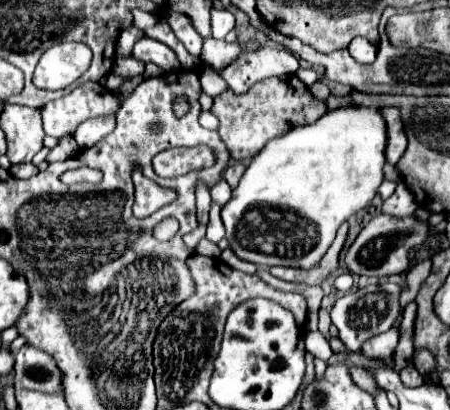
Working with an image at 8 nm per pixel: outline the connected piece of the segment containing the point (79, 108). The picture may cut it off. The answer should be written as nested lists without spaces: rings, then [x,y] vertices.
[[[87,83],[75,87],[65,97],[49,101],[43,113],[43,127],[45,133],[57,139],[69,137],[75,133],[77,125],[87,119],[115,115],[121,103],[113,91],[105,89],[101,83]]]

